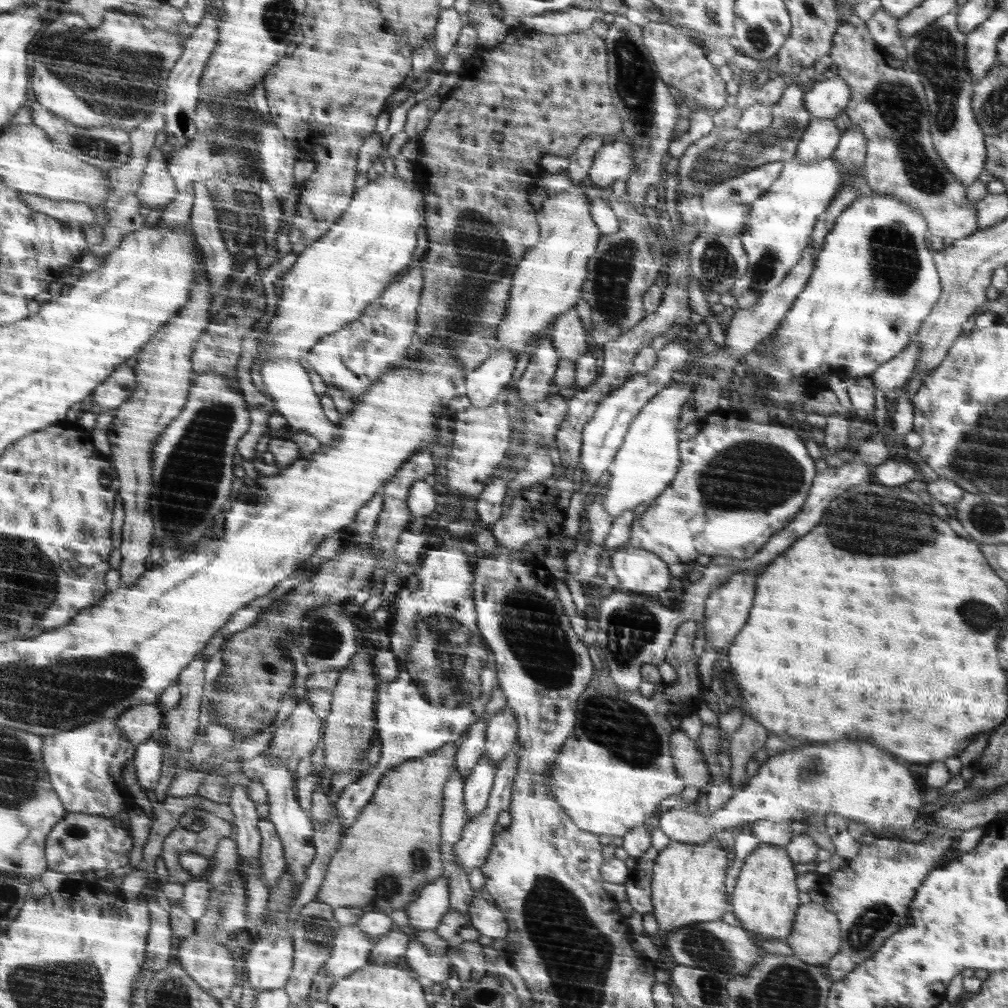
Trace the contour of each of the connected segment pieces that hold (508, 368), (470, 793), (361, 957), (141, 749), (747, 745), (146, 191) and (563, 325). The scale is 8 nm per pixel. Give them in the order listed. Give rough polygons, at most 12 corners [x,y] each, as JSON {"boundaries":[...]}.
{"boundaries":[[[500,346],[469,372],[467,396],[486,408],[512,380],[516,356]],[[483,753],[463,782],[468,818],[487,805],[498,764]],[[340,926],[322,970],[338,982],[369,962],[375,942]],[[148,740],[138,747],[138,780],[146,793],[160,786],[164,744]],[[745,712],[729,742],[734,793],[749,783],[747,764],[768,732]],[[162,150],[152,152],[137,195],[153,208],[177,198]],[[575,306],[551,325],[559,358],[576,362],[588,349]]]}

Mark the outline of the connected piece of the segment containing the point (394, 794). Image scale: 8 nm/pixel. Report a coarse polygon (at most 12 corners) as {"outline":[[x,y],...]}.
{"outline":[[458,742],[382,775],[318,900],[391,913],[441,878]]}

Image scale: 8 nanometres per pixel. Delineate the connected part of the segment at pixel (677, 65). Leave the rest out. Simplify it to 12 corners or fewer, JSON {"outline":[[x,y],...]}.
{"outline":[[650,22],[642,40],[688,131],[692,112],[726,106],[724,82],[698,44],[668,24]]}

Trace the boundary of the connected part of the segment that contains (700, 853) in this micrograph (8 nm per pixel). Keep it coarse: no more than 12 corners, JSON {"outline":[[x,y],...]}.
{"outline":[[671,841],[651,880],[658,934],[722,918],[728,854]]}

